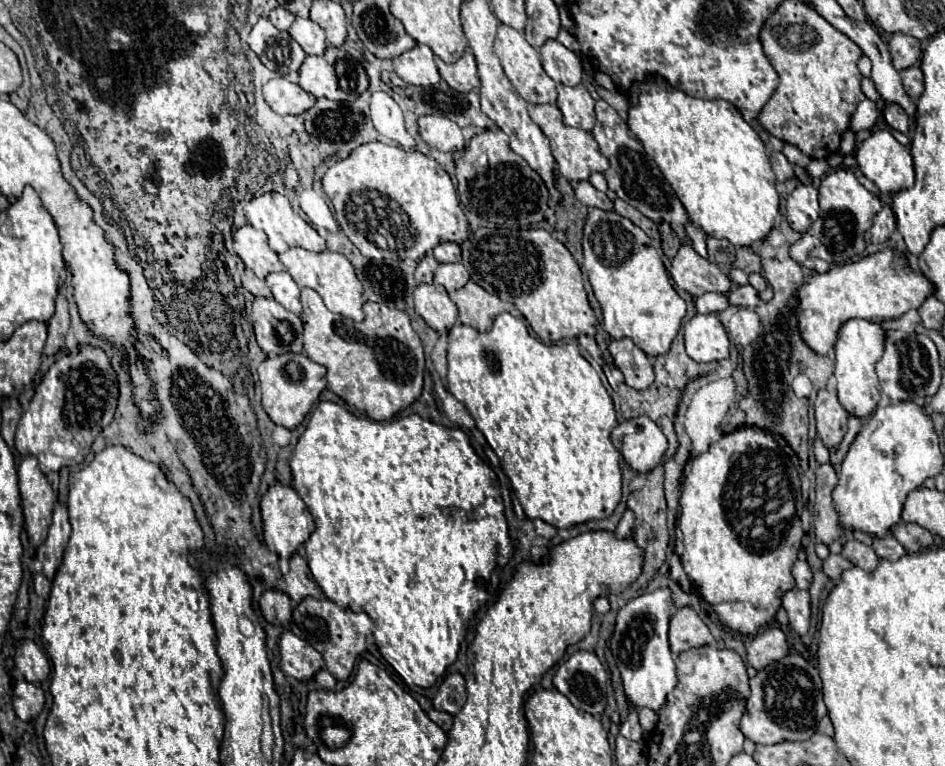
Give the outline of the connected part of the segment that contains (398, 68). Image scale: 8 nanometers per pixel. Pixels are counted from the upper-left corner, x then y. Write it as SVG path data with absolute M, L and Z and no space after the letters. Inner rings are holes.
M417 45L415 49L405 51L393 59L395 73L409 85L431 87L441 81L441 75L435 65L435 55L427 45Z

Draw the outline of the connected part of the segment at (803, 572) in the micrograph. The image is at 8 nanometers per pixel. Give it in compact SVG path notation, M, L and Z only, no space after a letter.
M797 561L797 563L795 563L795 567L793 567L793 577L795 577L799 589L809 589L811 579L813 579L811 569L809 569L809 565L807 565L805 561Z

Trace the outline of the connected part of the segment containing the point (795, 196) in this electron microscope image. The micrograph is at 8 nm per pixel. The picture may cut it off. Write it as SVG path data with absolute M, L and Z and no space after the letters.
M799 185L789 197L787 197L787 221L793 231L805 233L817 215L817 189L811 185Z

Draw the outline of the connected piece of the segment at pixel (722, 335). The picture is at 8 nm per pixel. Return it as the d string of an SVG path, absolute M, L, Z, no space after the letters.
M697 313L685 323L683 333L685 349L691 359L699 363L709 363L729 357L729 337L715 313Z

